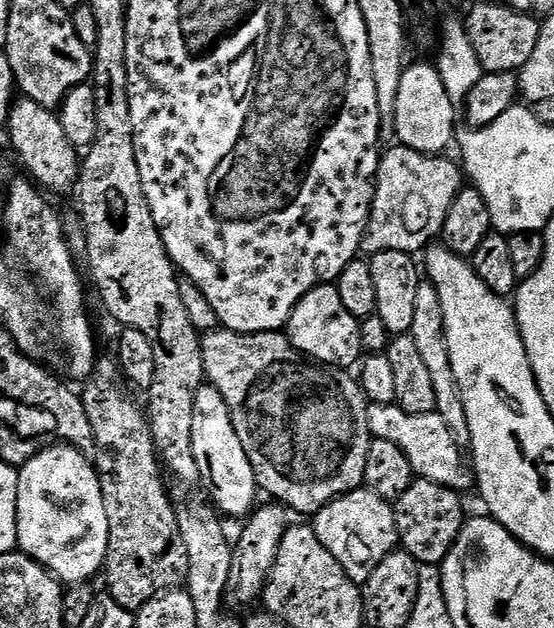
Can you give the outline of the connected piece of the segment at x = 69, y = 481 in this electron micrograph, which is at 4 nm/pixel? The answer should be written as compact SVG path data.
M70 444L51 445L55 446L33 455L21 466L17 508L18 549L46 566L60 582L78 584L94 579L94 574L104 569L107 560L109 516L105 512L103 480L96 463L84 451Z

